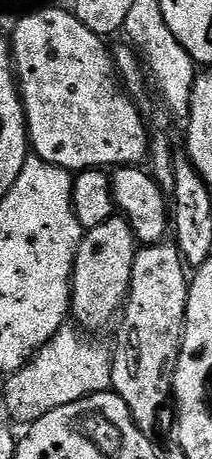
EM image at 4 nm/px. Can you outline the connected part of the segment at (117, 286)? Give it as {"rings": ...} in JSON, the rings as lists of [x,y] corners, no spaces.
{"rings":[[[120,216],[109,218],[99,224],[99,228],[82,233],[73,261],[73,280],[69,291],[71,318],[82,331],[101,330],[112,318],[114,321],[118,317],[129,297],[131,272],[138,249],[139,243],[133,229]]]}

